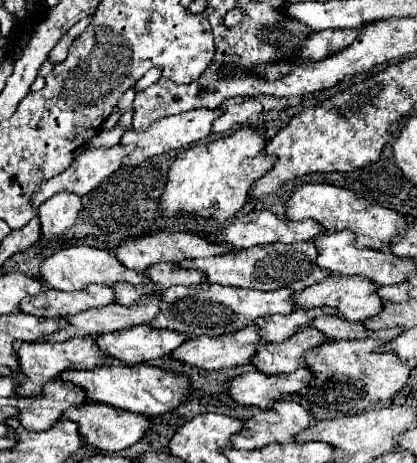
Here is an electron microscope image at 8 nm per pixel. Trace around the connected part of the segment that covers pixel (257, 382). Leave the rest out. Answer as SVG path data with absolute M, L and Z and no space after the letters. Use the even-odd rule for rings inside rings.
M309 367L297 369L289 375L263 375L261 371L249 371L229 381L227 393L241 405L267 409L271 403L307 389L311 379L315 379L315 373Z

